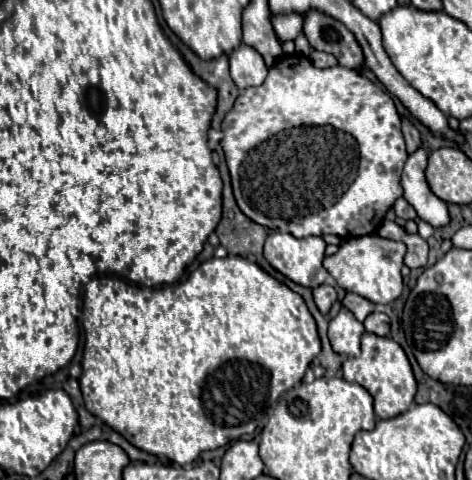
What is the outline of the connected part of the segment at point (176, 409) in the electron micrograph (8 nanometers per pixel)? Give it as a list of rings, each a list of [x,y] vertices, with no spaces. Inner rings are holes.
[[[242,256],[210,258],[204,264],[200,264],[184,282],[178,282],[178,286],[170,284],[170,286],[158,286],[158,288],[140,288],[120,278],[96,276],[82,288],[82,302],[84,302],[82,326],[84,326],[84,336],[88,334],[88,348],[84,344],[80,390],[84,396],[86,410],[102,418],[110,428],[122,434],[132,446],[144,452],[150,452],[154,456],[164,456],[176,464],[190,464],[200,456],[200,452],[228,446],[230,442],[238,440],[242,434],[254,432],[264,422],[264,418],[272,414],[280,394],[290,390],[294,384],[302,380],[312,358],[320,352],[316,322],[308,312],[304,300],[296,292],[292,292],[288,286],[274,280],[258,264],[248,262]]]

